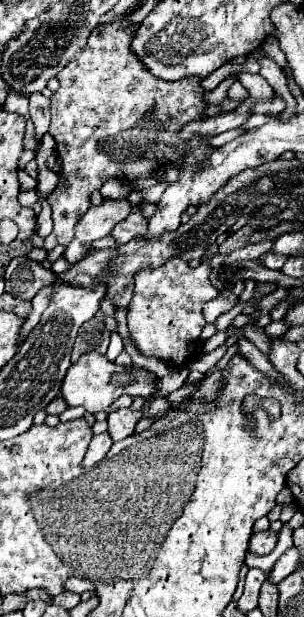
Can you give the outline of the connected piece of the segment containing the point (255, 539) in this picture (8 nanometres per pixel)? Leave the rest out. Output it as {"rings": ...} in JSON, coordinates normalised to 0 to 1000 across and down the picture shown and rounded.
{"rings":[[[849,861],[849,864],[829,864],[822,870],[822,887],[816,893],[836,896],[836,900],[875,900],[901,890],[914,877],[914,867],[895,864],[895,861]]]}

